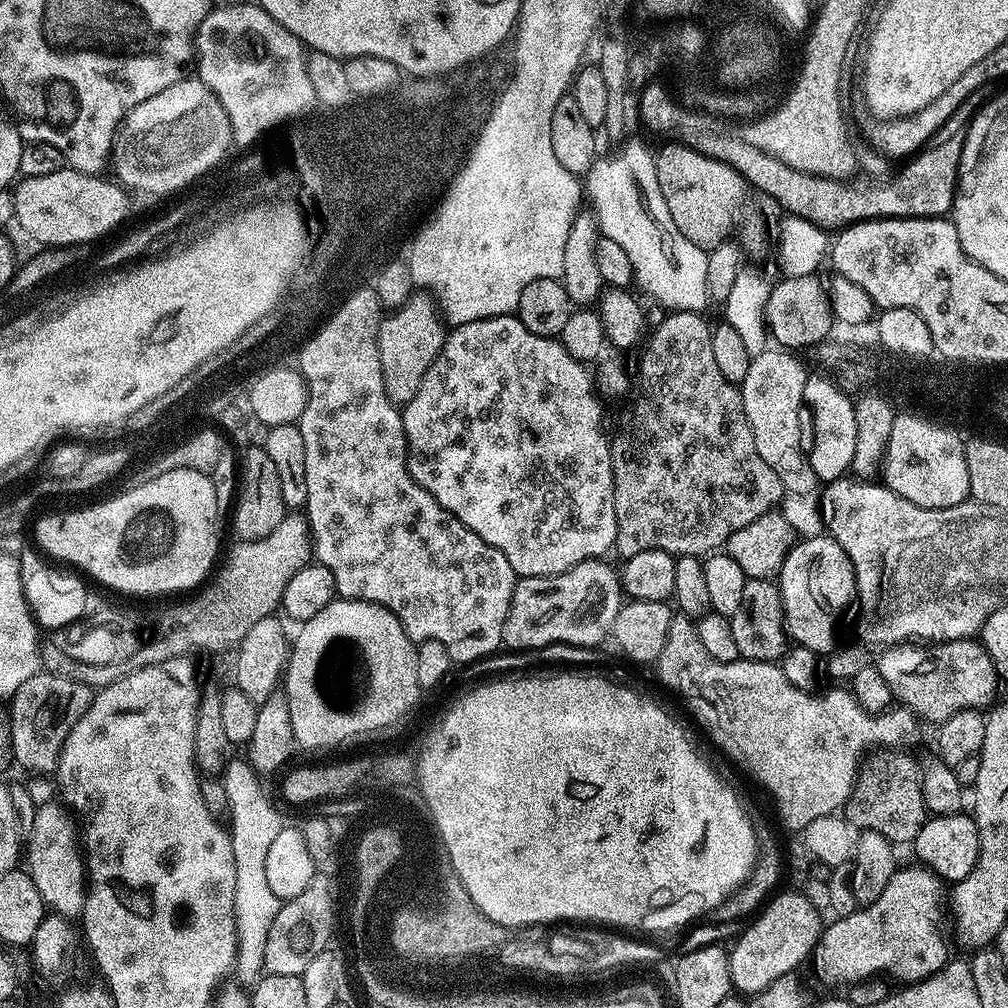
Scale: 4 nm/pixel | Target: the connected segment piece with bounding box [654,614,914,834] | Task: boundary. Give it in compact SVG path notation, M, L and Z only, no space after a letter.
M679 614L672 617L670 634L666 638L666 646L662 646L654 671L670 691L677 692L688 703L693 718L708 731L709 738L777 800L776 812L794 834L800 834L814 819L843 809L856 781L864 748L870 744L896 746L899 740L906 739L912 732L913 713L903 706L876 715L862 710L851 691L844 689L843 692L840 686L819 694L798 690L798 686L793 686L790 678L786 678L779 663L741 658L727 664L718 662L718 658L710 658L706 646L702 646L698 639L695 623Z

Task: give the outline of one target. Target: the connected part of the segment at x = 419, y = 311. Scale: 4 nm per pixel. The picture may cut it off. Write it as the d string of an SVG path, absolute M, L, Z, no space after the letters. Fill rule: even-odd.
M424 294L409 296L405 304L389 311L381 319L376 330L378 362L382 370L384 390L393 404L397 406L408 404L410 398L418 392L418 386L426 370L436 360L436 355L444 344L445 335L446 328L438 315L437 307Z

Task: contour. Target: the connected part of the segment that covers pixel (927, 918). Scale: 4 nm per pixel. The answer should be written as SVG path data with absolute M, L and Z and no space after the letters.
M897 867L885 889L873 901L858 907L849 916L833 919L833 924L821 931L810 960L816 963L826 983L851 986L881 974L904 980L900 982L919 982L948 963L948 944L940 933L942 881L931 868L915 867Z

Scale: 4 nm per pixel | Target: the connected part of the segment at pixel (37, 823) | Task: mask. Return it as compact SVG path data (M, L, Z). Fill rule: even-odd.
M58 802L37 807L34 824L24 846L26 871L37 886L45 907L67 920L79 917L84 909L86 864L80 847L80 834L73 815Z

